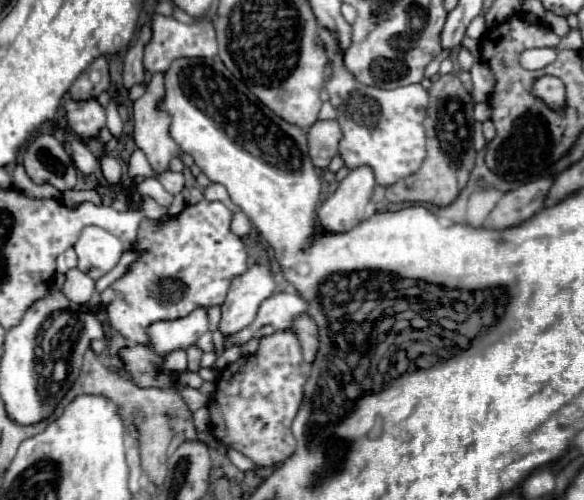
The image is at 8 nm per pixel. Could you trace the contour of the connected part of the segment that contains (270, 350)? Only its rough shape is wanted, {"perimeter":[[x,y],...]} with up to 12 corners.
{"perimeter":[[295,333],[227,365],[213,435],[257,467],[295,451],[311,365]]}

